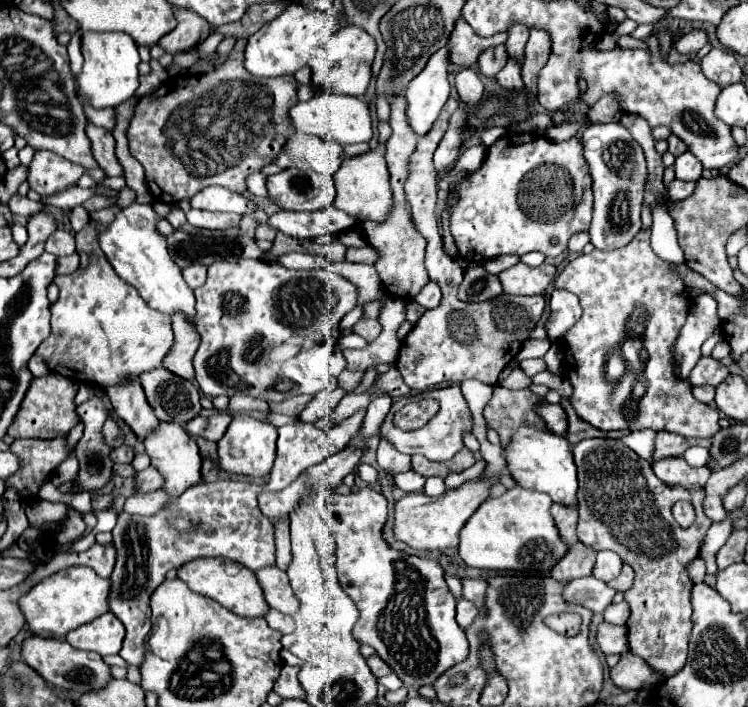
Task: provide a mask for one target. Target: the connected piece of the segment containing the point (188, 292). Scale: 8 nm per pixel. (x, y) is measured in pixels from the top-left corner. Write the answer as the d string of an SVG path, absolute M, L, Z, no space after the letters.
M131 204L129 208L121 210L117 218L105 228L99 236L101 250L107 254L107 260L113 264L115 272L127 280L131 286L139 290L143 300L153 310L163 314L183 314L189 322L195 322L195 296L193 290L185 284L181 276L181 268L171 260L167 252L165 236L157 230L159 214L155 214L153 204Z

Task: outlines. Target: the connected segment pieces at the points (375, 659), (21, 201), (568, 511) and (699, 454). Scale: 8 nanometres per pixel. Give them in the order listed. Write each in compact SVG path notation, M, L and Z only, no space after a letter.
M373 654L373 656L369 656L367 658L367 666L371 668L371 672L379 678L379 676L387 676L387 674L391 674L391 668L377 656L377 654Z
M14 195L8 203L13 215L32 216L44 209L45 205L40 201L32 201L27 197Z
M553 504L551 514L555 518L555 524L557 524L563 540L569 542L569 544L575 544L577 542L575 526L577 526L577 520L579 520L577 504L575 506L559 506L559 504Z
M691 446L691 448L685 452L685 456L683 456L683 458L687 460L687 464L689 464L689 466L699 468L699 466L705 466L705 464L707 464L709 452L707 452L707 448L697 448L697 446Z

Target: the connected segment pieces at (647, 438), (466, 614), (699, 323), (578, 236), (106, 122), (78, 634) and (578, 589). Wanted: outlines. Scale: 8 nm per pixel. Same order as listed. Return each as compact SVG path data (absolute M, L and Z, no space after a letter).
M637 430L637 432L629 432L625 434L621 440L625 442L625 446L629 446L635 454L639 454L641 458L649 460L651 452L653 452L653 438L655 432L653 430Z
M467 600L457 602L457 616L455 618L457 618L457 624L463 630L467 630L471 626L471 622L475 620L475 616L477 616L477 608L471 602L467 602Z
M701 294L691 304L691 314L673 346L673 364L681 378L687 378L701 358L703 342L721 326L717 302L709 294Z
M579 232L574 234L568 242L569 252L576 253L581 252L584 246L589 243L589 234L588 232Z
M83 104L85 106L85 110L87 110L87 116L89 116L89 122L91 124L95 124L95 126L101 126L101 128L105 128L105 130L113 130L115 128L115 124L117 124L117 120L115 120L115 110L93 110L91 106L87 106L87 104Z
M107 612L93 622L87 622L75 630L71 630L65 640L79 650L91 650L101 656L117 654L121 650L121 642L125 638L123 624L115 618L115 614Z
M589 576L581 580L571 580L563 590L563 600L591 608L595 614L601 614L613 600L615 590L605 582Z

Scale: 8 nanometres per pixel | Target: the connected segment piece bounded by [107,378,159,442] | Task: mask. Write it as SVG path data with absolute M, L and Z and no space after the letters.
M137 378L131 380L127 386L107 388L107 394L111 398L115 416L121 418L141 442L147 438L147 434L157 430L159 420L155 418L151 406L147 404L143 388L139 386Z

